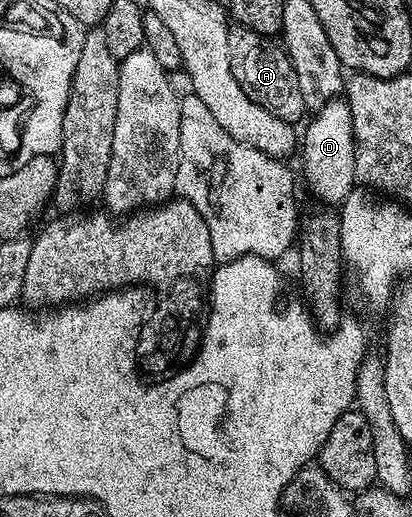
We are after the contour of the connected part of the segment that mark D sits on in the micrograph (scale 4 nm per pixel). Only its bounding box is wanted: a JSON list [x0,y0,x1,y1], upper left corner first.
[301,99,357,207]

